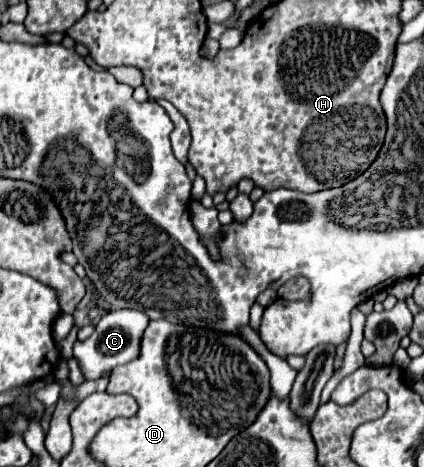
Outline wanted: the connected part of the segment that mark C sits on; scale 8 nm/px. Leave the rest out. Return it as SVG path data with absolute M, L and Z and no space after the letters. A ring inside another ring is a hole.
M114 309L106 313L86 341L74 343L74 357L84 379L98 379L104 373L110 373L116 365L132 361L136 353L140 353L140 337L144 333L144 325L148 325L148 317L134 309Z

